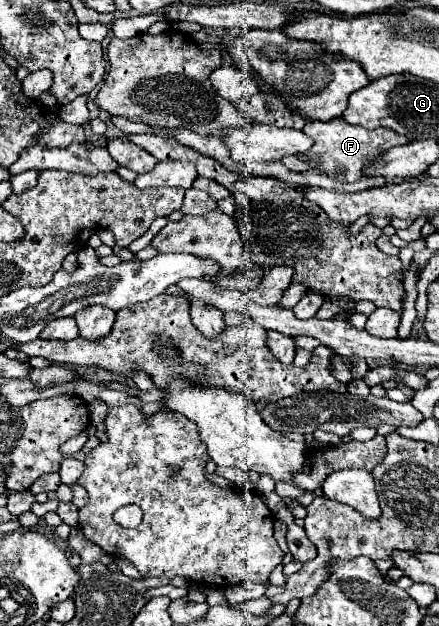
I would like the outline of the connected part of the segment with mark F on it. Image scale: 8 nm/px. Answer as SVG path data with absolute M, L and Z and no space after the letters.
M335 118L329 122L307 122L303 132L313 138L311 150L307 154L297 154L299 160L309 162L313 168L317 168L321 174L329 176L331 180L337 182L355 182L361 178L361 170L377 158L383 150L389 150L399 144L407 144L409 140L403 138L401 134L395 134L393 130L387 128L377 128L377 130L365 130L363 126L355 126L345 122L343 118Z

